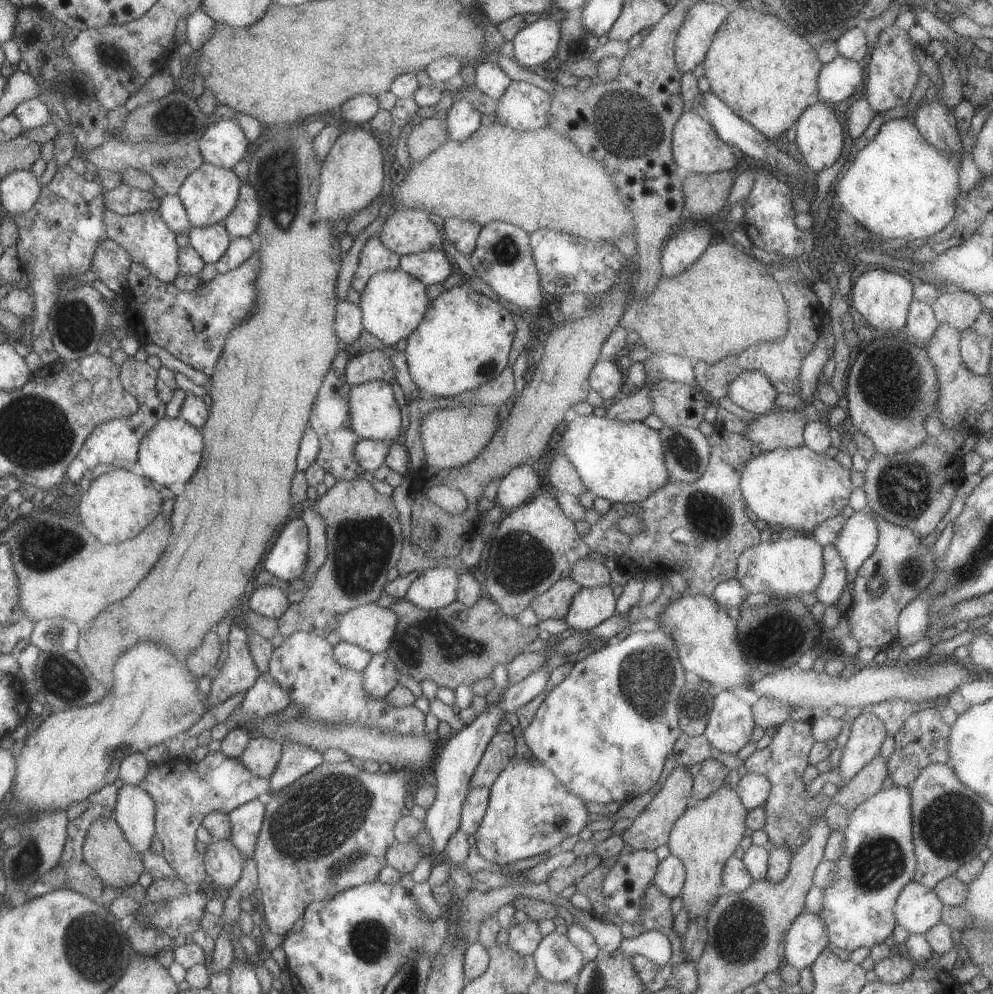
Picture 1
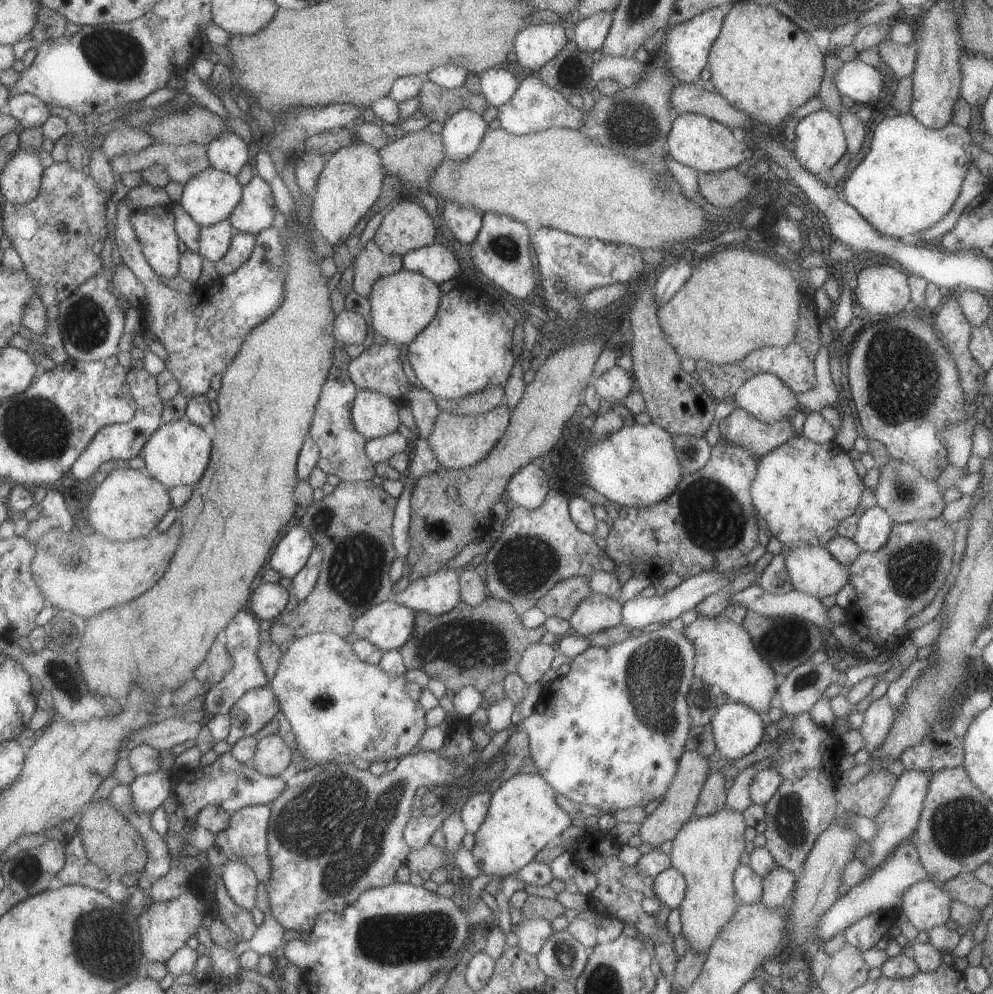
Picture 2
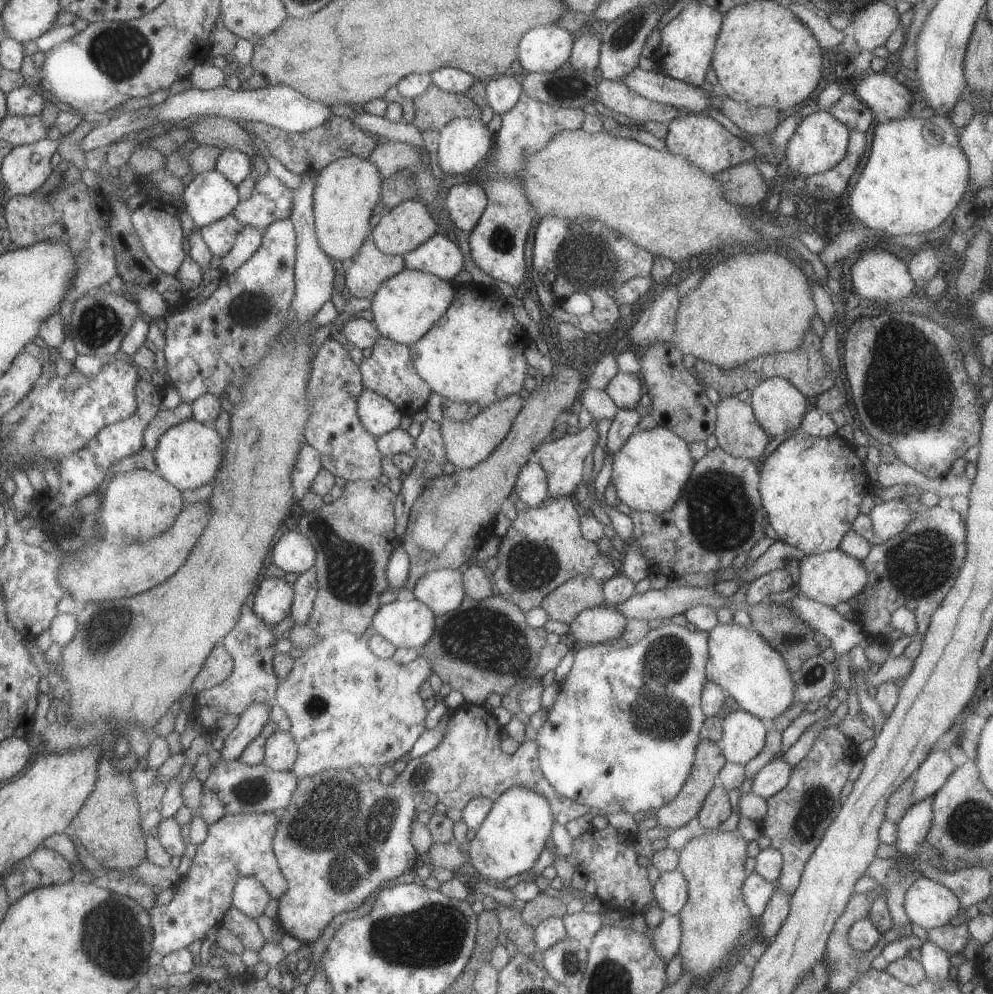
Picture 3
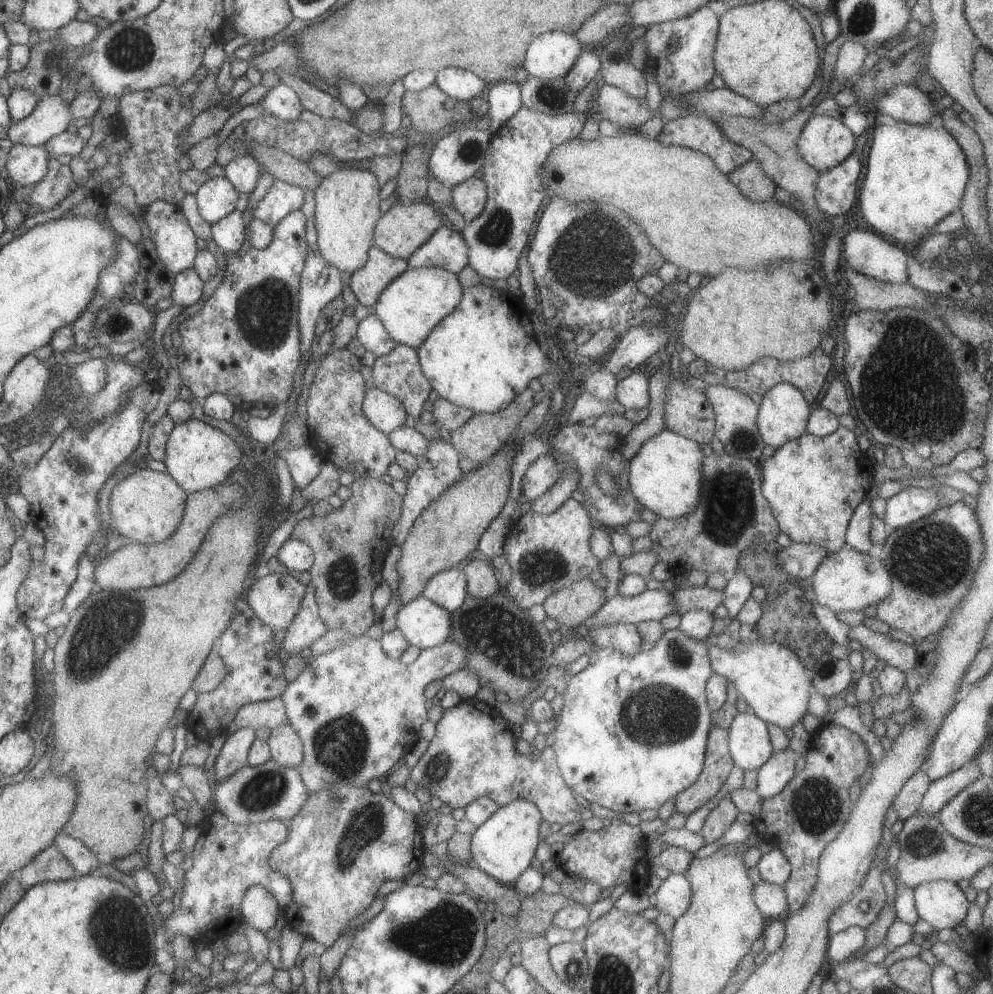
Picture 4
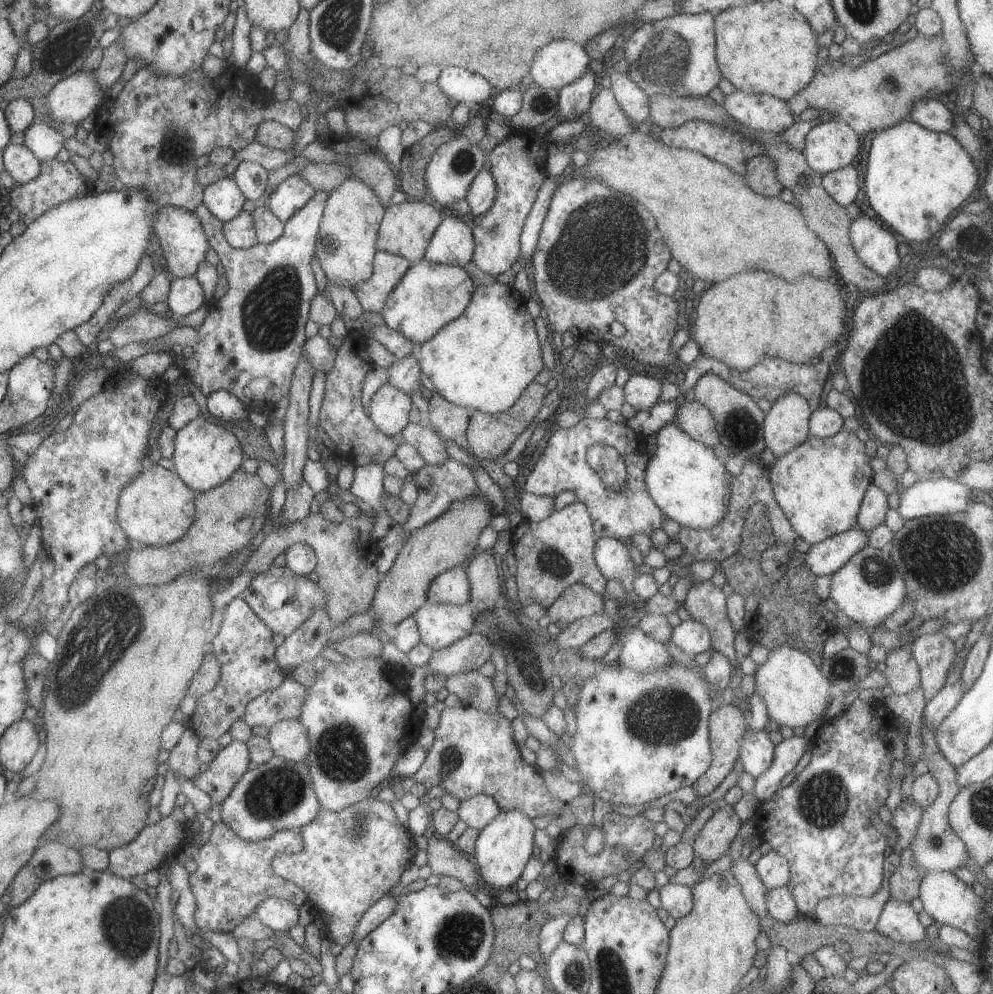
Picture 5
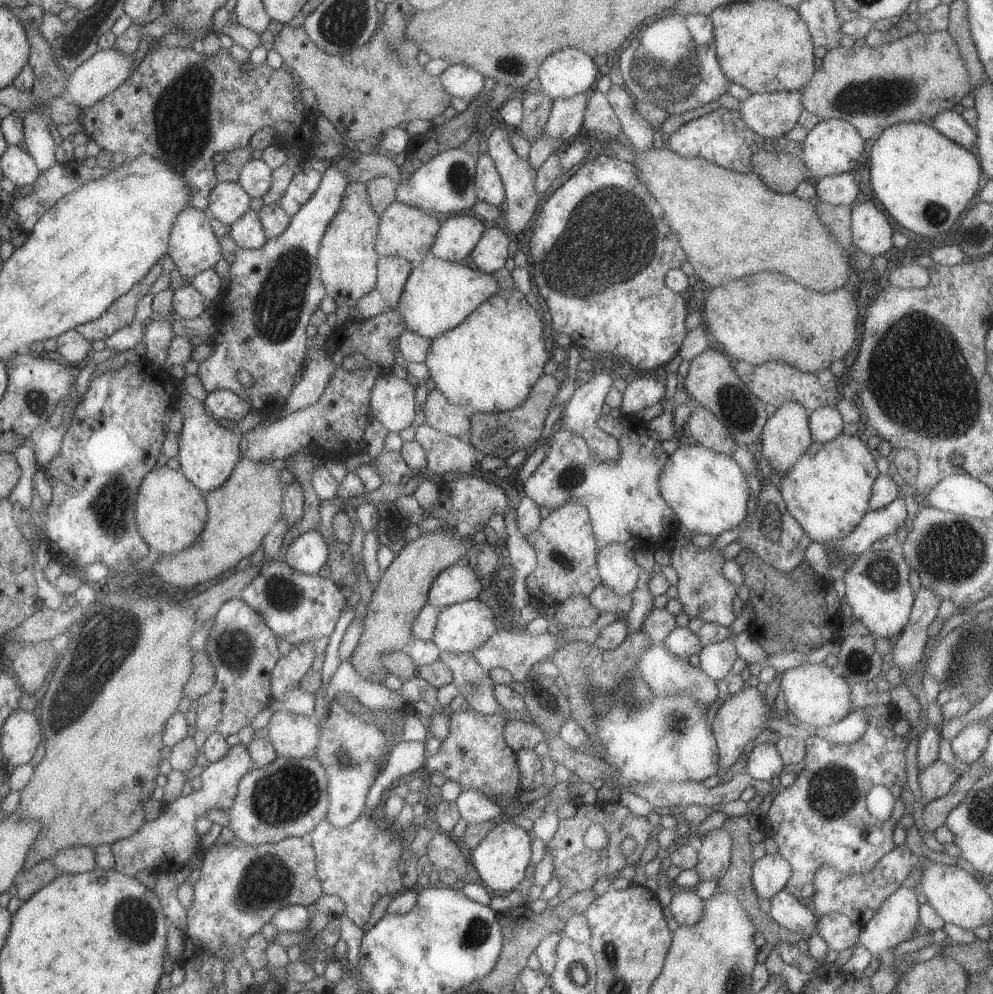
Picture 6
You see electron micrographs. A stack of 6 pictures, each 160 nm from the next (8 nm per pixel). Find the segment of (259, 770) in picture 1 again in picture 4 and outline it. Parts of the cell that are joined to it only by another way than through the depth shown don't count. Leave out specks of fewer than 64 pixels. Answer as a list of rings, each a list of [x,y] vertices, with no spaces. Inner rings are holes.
[[[289,724],[271,729],[266,744],[273,763],[287,768],[298,768],[301,764],[303,759],[301,740]]]

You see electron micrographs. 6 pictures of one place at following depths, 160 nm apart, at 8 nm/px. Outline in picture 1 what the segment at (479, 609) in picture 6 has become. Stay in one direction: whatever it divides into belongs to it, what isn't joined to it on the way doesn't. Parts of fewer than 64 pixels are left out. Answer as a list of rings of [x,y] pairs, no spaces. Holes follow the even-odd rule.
[[[369,603],[344,612],[335,632],[341,640],[356,644],[373,656],[391,644],[396,624],[397,617],[391,609]]]

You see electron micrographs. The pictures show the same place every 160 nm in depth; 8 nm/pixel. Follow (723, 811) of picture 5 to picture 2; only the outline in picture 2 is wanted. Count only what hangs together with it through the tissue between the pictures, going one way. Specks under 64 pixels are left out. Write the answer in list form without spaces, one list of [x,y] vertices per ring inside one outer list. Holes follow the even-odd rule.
[[[718,768],[710,770],[700,790],[693,813],[697,817],[706,817],[723,809],[726,803],[725,779]]]

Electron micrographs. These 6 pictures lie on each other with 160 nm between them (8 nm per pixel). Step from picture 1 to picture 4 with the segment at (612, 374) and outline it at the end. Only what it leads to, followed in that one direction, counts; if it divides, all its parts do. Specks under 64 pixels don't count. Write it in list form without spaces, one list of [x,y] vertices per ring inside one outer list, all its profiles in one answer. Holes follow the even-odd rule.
[[[632,372],[626,378],[616,380],[615,401],[625,410],[640,413],[648,408],[648,380],[643,374]]]

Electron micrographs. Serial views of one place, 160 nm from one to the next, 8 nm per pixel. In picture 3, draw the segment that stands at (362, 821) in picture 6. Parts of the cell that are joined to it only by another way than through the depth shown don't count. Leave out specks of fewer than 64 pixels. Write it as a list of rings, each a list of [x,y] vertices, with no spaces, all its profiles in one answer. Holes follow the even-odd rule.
[[[462,703],[456,707],[455,712],[453,712],[448,720],[445,733],[442,736],[442,739],[437,743],[437,746],[418,756],[414,759],[406,759],[406,765],[401,774],[397,775],[393,781],[392,785],[384,785],[379,780],[372,780],[368,777],[363,778],[363,780],[357,778],[349,770],[333,770],[329,769],[319,774],[313,775],[311,777],[298,778],[298,783],[296,784],[296,789],[291,795],[291,800],[287,803],[287,806],[280,812],[277,812],[277,824],[274,830],[274,837],[272,838],[272,849],[279,867],[281,874],[284,876],[284,879],[287,881],[287,890],[280,896],[278,900],[278,907],[275,919],[279,922],[281,930],[287,933],[288,935],[294,936],[300,943],[311,944],[315,942],[321,932],[325,928],[326,924],[340,912],[347,912],[359,907],[366,899],[371,895],[371,892],[381,884],[381,882],[398,877],[403,872],[410,872],[415,869],[419,864],[419,858],[416,850],[413,848],[413,845],[410,841],[410,832],[412,824],[415,821],[414,814],[414,804],[413,795],[416,792],[422,793],[424,790],[431,792],[431,796],[437,796],[438,802],[443,803],[445,807],[457,808],[457,810],[462,810],[462,808],[475,797],[487,797],[489,800],[497,800],[497,797],[509,787],[512,786],[524,786],[525,788],[531,789],[533,792],[539,793],[541,796],[545,797],[545,800],[549,803],[551,812],[552,812],[552,821],[554,823],[564,825],[569,820],[579,818],[583,816],[587,811],[585,805],[573,802],[572,800],[566,799],[564,796],[561,796],[558,792],[555,792],[555,789],[547,782],[547,779],[543,776],[541,772],[539,763],[538,763],[538,744],[535,742],[533,737],[529,736],[528,740],[520,743],[518,749],[513,752],[513,754],[506,754],[501,751],[499,747],[500,739],[500,724],[497,722],[497,719],[493,716],[493,713],[489,708],[482,705],[476,704],[465,704]]]

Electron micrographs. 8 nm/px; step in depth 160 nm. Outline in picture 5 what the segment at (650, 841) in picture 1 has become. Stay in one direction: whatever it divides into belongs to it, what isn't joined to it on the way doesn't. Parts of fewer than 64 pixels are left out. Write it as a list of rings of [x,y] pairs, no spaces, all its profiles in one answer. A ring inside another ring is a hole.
[[[733,705],[714,706],[708,716],[708,735],[712,759],[709,768],[694,782],[697,796],[705,796],[732,770],[740,740],[748,728],[747,714]]]

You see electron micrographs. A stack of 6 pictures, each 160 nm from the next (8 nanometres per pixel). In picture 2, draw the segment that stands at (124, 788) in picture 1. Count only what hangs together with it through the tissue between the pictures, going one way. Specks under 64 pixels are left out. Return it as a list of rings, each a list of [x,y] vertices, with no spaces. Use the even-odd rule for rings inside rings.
[[[169,769],[137,775],[129,785],[134,809],[150,814],[161,805],[170,792],[170,776]]]

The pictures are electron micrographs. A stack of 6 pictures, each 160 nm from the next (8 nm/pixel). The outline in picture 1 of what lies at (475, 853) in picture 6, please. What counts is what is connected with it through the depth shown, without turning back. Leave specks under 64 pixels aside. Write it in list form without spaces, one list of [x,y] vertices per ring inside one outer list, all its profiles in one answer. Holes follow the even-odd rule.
[[[513,756],[490,786],[485,814],[473,834],[477,852],[483,860],[505,866],[552,848],[557,850],[564,838],[578,833],[589,822],[584,802],[568,793],[539,761]]]

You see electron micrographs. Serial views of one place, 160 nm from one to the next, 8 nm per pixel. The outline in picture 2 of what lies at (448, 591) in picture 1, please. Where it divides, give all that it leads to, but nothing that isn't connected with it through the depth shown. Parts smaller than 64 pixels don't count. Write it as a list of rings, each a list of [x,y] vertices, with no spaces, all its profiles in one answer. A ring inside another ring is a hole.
[[[439,569],[410,582],[393,598],[414,612],[442,615],[460,601],[458,576],[454,570]]]

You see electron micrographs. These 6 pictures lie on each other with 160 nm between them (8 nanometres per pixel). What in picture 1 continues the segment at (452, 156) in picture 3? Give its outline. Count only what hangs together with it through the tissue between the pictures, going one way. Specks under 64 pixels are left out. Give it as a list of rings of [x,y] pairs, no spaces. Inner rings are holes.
[[[465,99],[453,101],[446,111],[446,131],[448,140],[463,142],[472,132],[475,132],[479,124],[480,114]]]

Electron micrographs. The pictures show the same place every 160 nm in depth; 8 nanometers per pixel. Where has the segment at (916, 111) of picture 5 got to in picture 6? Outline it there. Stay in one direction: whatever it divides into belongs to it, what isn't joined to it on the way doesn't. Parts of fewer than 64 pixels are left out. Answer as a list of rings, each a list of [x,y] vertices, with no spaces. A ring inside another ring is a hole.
[[[953,109],[938,112],[931,121],[925,123],[968,151],[976,146],[976,130],[973,130],[973,127]]]

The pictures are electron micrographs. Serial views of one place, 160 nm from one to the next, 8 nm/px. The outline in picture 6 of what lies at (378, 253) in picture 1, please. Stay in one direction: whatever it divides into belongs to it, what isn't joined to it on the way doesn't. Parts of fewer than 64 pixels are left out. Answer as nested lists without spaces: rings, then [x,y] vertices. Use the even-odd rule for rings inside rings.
[[[378,257],[376,266],[376,286],[357,300],[353,308],[356,309],[359,319],[370,319],[375,315],[386,313],[396,308],[405,281],[412,269],[412,264],[403,257]]]

